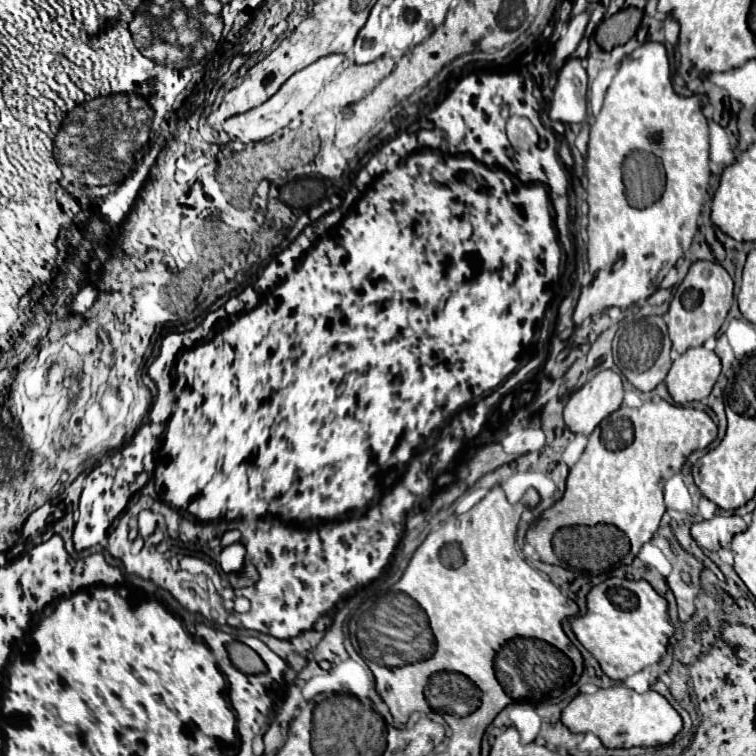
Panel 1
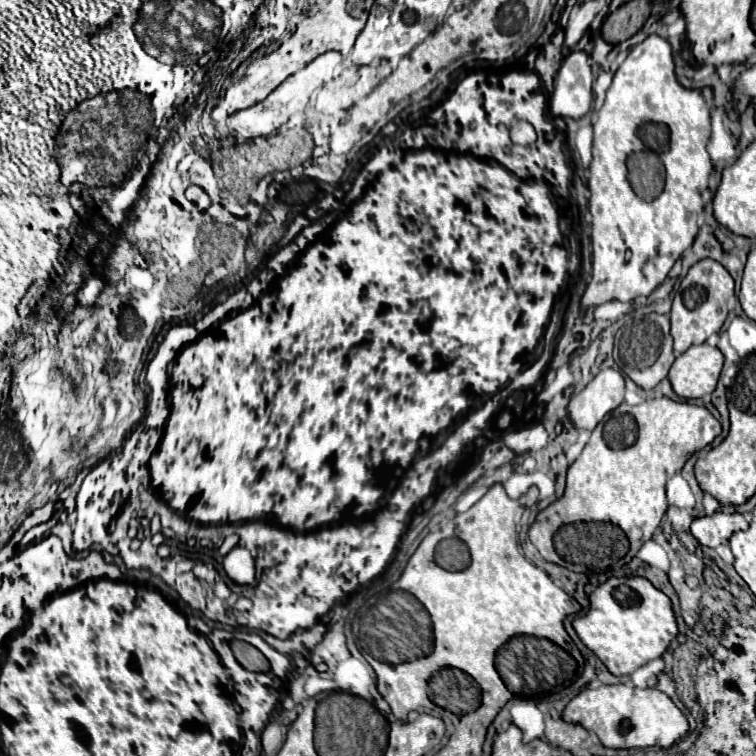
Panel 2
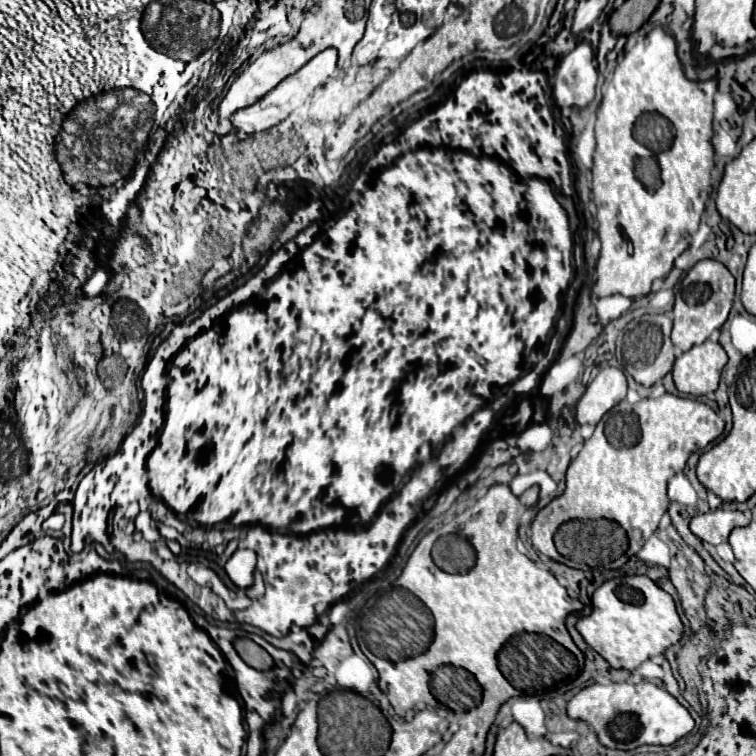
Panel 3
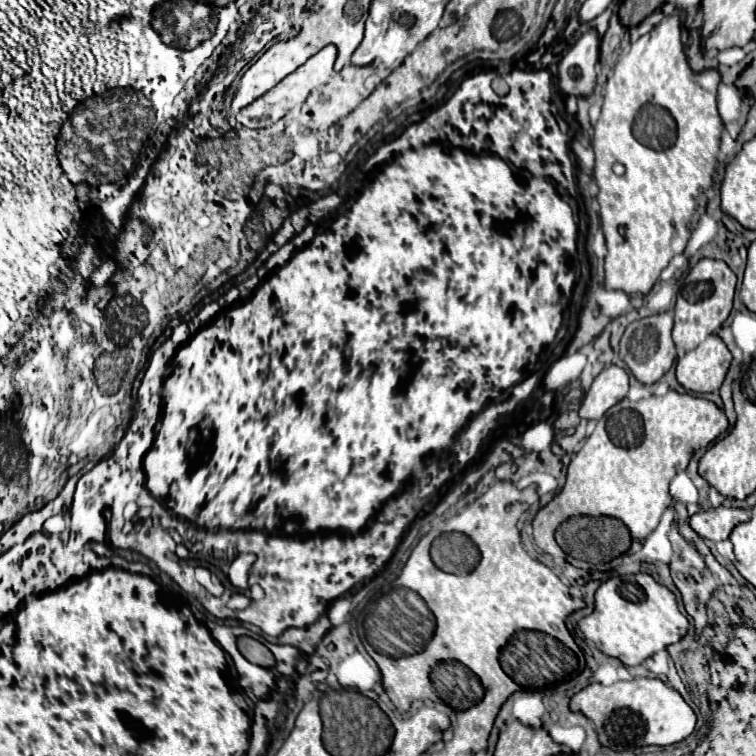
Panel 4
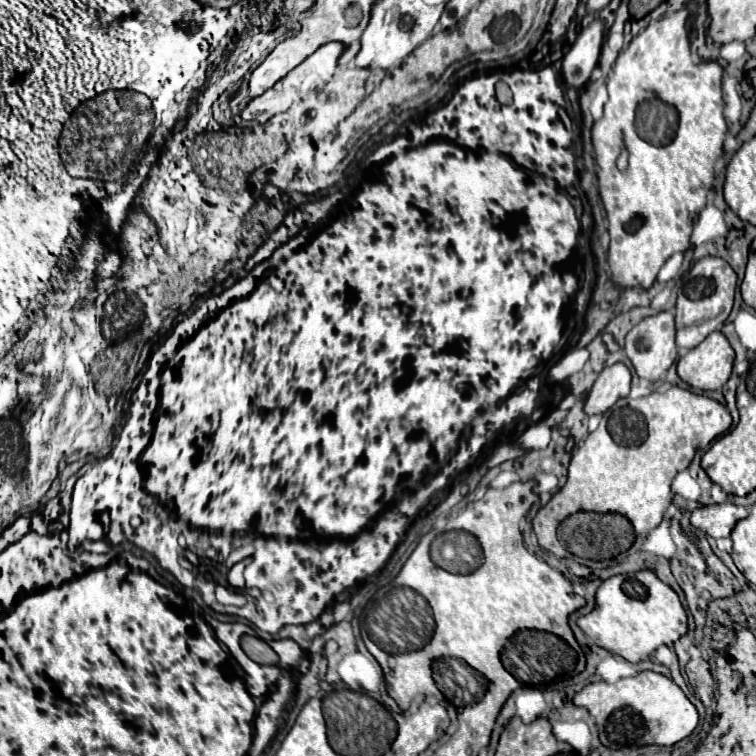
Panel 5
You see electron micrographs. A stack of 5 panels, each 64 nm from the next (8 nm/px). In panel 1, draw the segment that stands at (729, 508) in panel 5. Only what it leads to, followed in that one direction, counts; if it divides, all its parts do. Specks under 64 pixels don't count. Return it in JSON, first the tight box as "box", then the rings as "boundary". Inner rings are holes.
{"box":[692,514,746,550],"boundary":[[[732,514],[732,516],[714,516],[712,520],[702,520],[692,526],[692,538],[700,548],[706,550],[720,550],[730,548],[730,542],[736,534],[746,530],[746,522]]]}

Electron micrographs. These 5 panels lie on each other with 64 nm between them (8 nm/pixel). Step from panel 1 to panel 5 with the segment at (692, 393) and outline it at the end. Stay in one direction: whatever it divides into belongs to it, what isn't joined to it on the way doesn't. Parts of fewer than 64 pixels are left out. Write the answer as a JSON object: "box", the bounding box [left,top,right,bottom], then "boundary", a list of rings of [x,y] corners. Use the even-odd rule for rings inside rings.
{"box":[678,332,734,390],"boundary":[[[712,332],[704,342],[678,360],[678,376],[692,388],[718,390],[732,372],[734,350],[722,332]]]}

